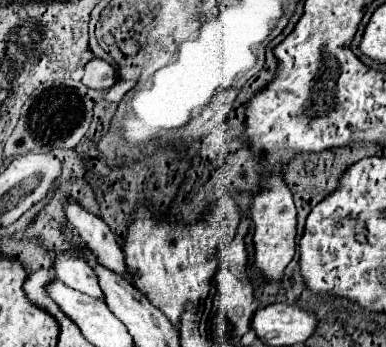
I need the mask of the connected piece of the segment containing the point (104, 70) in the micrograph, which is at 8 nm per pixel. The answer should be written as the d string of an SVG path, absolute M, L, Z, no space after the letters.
M92 58L84 66L84 76L80 82L88 88L102 88L104 90L116 82L116 72L108 62L104 62L100 58Z

